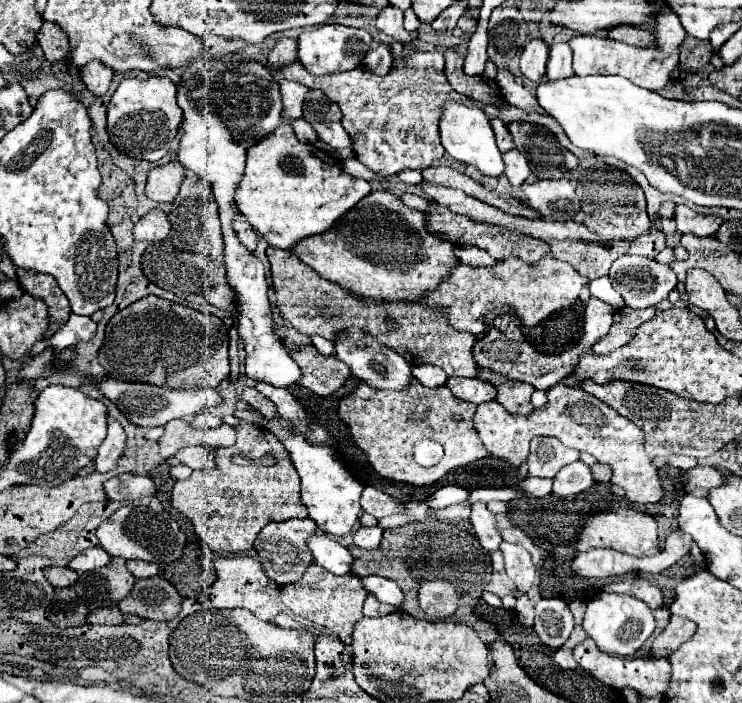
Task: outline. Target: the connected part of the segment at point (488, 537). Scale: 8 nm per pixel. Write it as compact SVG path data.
M473 503L473 513L471 513L471 521L475 527L475 537L479 539L479 543L485 549L499 549L501 545L501 531L497 527L497 519L495 515L487 509L487 503Z

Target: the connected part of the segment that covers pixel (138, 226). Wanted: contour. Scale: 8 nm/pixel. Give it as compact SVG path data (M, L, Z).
M151 209L133 225L133 235L137 241L163 241L171 225L161 209Z

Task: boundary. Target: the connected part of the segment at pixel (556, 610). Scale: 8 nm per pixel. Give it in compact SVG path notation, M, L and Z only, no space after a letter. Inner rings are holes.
M541 599L535 615L535 633L541 643L551 649L561 649L573 631L573 615L563 599Z

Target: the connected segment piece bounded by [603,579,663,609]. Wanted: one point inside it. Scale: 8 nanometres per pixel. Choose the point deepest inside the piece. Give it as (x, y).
(645, 590)

